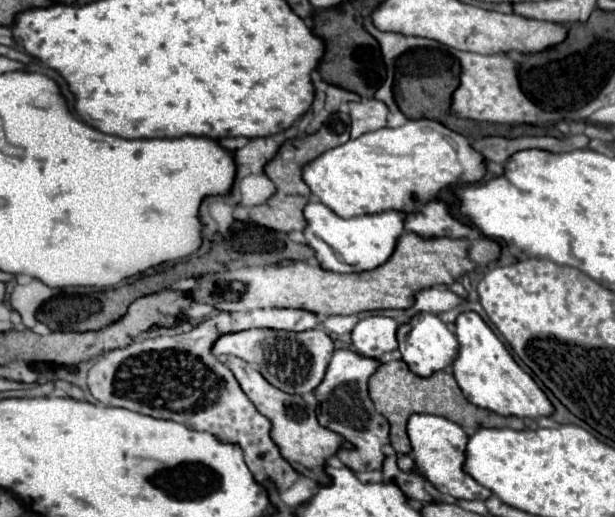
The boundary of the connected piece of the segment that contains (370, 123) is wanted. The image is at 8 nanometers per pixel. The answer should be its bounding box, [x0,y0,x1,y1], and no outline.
[350,99,388,137]

